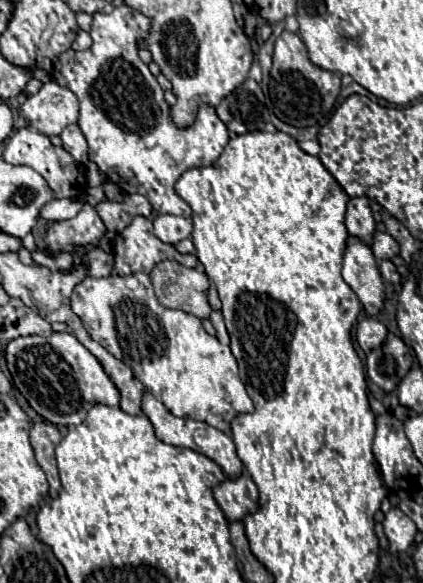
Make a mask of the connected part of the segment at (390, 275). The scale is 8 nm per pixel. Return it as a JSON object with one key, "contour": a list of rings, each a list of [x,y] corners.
{"contour":[[[381,261],[379,263],[379,271],[381,271],[383,279],[389,281],[389,283],[397,283],[401,279],[399,273],[397,273],[397,269],[395,269],[395,265],[391,261]]]}

